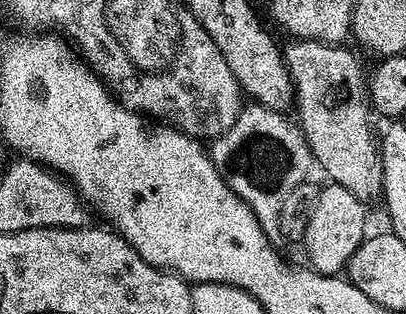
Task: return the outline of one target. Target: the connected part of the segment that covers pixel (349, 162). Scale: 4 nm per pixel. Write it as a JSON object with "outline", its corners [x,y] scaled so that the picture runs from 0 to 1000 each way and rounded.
{"outline":[[[736,121],[729,127],[704,131],[697,146],[702,201],[712,220],[712,239],[722,258],[722,293],[727,303],[727,354],[732,350],[729,385],[736,392],[741,424],[751,433],[751,452],[761,462],[761,481],[771,487],[771,513],[803,554],[808,576],[825,592],[855,599],[855,611],[865,611],[882,637],[901,650],[916,650],[919,640],[941,627],[948,602],[948,564],[943,561],[943,535],[938,532],[938,484],[933,475],[931,443],[919,443],[919,401],[909,392],[909,363],[914,366],[914,338],[904,322],[901,245],[889,242],[889,210],[879,201],[879,185],[857,159],[857,143],[823,140],[818,134],[778,134],[773,121]]]}

